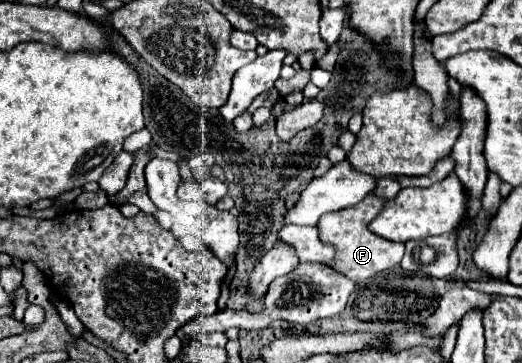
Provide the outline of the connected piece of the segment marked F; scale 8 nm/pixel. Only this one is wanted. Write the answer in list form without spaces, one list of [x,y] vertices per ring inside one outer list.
[[[370,193],[358,205],[340,209],[338,213],[326,213],[318,221],[320,241],[326,243],[326,245],[332,245],[336,249],[334,263],[326,263],[326,265],[332,267],[336,273],[346,275],[354,283],[360,283],[368,277],[374,277],[380,271],[396,267],[400,263],[402,255],[404,255],[404,243],[386,241],[386,239],[382,239],[382,237],[368,231],[368,223],[376,217],[376,213],[380,213],[382,207],[384,207],[384,199],[378,199],[376,195]]]

